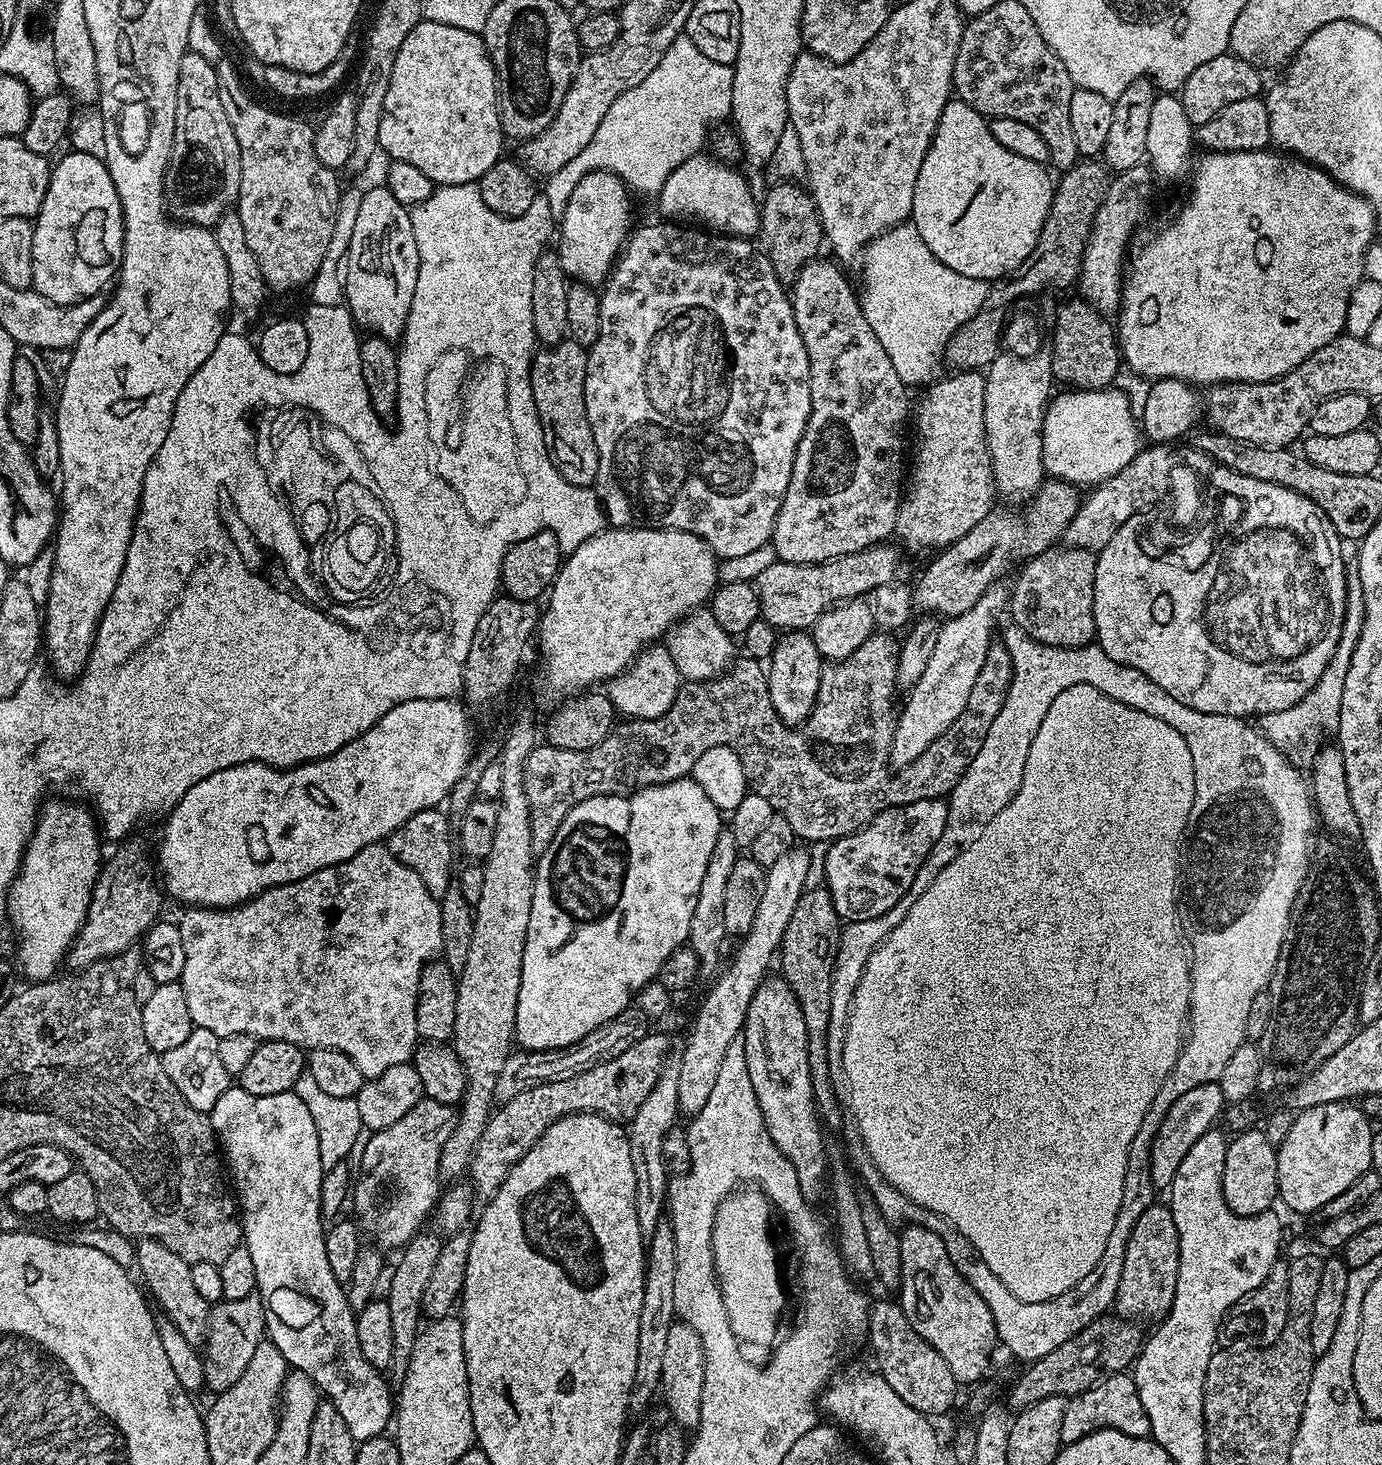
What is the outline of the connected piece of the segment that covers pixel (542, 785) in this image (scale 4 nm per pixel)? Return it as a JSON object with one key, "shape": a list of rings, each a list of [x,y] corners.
{"shape":[[[883,630],[873,631],[866,642],[862,642],[862,646],[850,654],[850,658],[825,663],[822,678],[818,682],[814,710],[803,724],[796,727],[784,724],[778,718],[768,697],[766,672],[761,661],[743,658],[737,659],[727,672],[715,680],[685,683],[666,714],[653,720],[621,719],[612,727],[610,734],[606,734],[606,738],[602,738],[602,742],[590,750],[536,747],[524,767],[533,845],[547,846],[565,814],[586,798],[631,794],[637,788],[685,779],[691,773],[694,762],[698,762],[698,758],[702,758],[710,746],[730,746],[730,750],[742,758],[742,770],[746,770],[751,791],[762,794],[762,798],[770,802],[773,813],[790,822],[790,830],[794,830],[801,841],[831,842],[865,828],[872,817],[884,808],[897,808],[923,800],[944,800],[951,796],[954,786],[958,786],[962,774],[966,774],[974,754],[982,750],[982,742],[994,718],[998,718],[998,710],[1002,710],[1006,702],[1012,681],[1012,659],[1003,643],[993,643],[986,658],[986,666],[982,666],[982,674],[978,674],[978,682],[974,682],[974,690],[970,690],[970,702],[966,702],[966,710],[958,714],[954,726],[950,726],[942,738],[930,742],[930,746],[926,746],[926,750],[917,760],[910,762],[910,766],[891,772],[888,752],[892,749],[892,735],[898,715],[896,662],[900,649],[896,638]]]}

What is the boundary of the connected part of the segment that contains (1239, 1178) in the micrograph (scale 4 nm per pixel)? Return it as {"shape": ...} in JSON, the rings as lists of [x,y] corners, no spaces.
{"shape":[[[1253,1126],[1246,1132],[1237,1132],[1229,1139],[1226,1150],[1226,1166],[1222,1170],[1222,1194],[1226,1198],[1226,1206],[1234,1210],[1239,1216],[1253,1216],[1269,1211],[1272,1203],[1278,1200],[1278,1158],[1276,1157],[1277,1145],[1270,1142],[1263,1130]]]}

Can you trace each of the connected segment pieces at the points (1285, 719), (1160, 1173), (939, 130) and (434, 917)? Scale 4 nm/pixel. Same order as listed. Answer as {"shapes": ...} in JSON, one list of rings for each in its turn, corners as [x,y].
{"shapes":[[[[1344,631],[1340,635],[1338,646],[1326,666],[1320,681],[1290,710],[1271,712],[1259,717],[1260,733],[1284,755],[1287,760],[1301,770],[1311,769],[1314,758],[1325,747],[1328,735],[1335,733],[1340,727],[1340,711],[1342,710],[1342,686],[1346,682],[1346,670],[1350,670],[1350,658],[1356,645],[1353,633]]],[[[1215,1083],[1194,1086],[1194,1090],[1182,1094],[1182,1098],[1178,1098],[1178,1102],[1174,1102],[1170,1110],[1166,1110],[1166,1118],[1162,1118],[1152,1139],[1150,1154],[1150,1178],[1156,1189],[1171,1189],[1174,1174],[1178,1174],[1178,1166],[1182,1163],[1182,1158],[1186,1158],[1190,1146],[1194,1146],[1194,1142],[1202,1138],[1202,1134],[1213,1131],[1215,1124],[1212,1123],[1221,1119],[1225,1107],[1226,1101],[1220,1085]]],[[[959,98],[949,99],[926,150],[926,158],[922,158],[922,170],[914,186],[911,223],[916,225],[918,234],[922,234],[922,242],[930,246],[934,258],[950,266],[950,270],[966,274],[966,278],[999,280],[1026,262],[1042,234],[1054,195],[1054,180],[1048,177],[1048,170],[1043,164],[1006,150],[1006,146],[994,138],[981,112]]],[[[387,843],[367,844],[354,858],[341,864],[330,866],[326,870],[318,870],[298,882],[278,884],[276,887],[258,894],[246,904],[237,904],[235,908],[198,908],[189,907],[184,917],[178,920],[182,934],[182,946],[186,950],[186,966],[179,978],[180,989],[186,994],[186,1010],[190,1014],[193,1025],[210,1030],[221,1038],[225,1036],[253,1036],[257,1042],[266,1040],[285,1040],[294,1042],[294,1046],[311,1050],[313,1048],[329,1048],[338,1050],[358,1066],[358,1070],[366,1078],[386,1074],[390,1066],[407,1064],[416,1053],[420,1035],[418,1034],[418,1018],[416,1003],[418,1002],[418,986],[422,978],[422,970],[433,963],[443,953],[442,910],[440,900],[426,890],[422,878],[410,870],[388,849]]]]}

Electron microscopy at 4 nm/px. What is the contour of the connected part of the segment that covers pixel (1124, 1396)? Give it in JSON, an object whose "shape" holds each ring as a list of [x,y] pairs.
{"shape":[[[1116,1372],[1113,1376],[1107,1376],[1068,1400],[1066,1414],[1062,1417],[1061,1445],[1078,1442],[1078,1438],[1103,1428],[1131,1436],[1152,1435],[1150,1418],[1146,1418],[1146,1406],[1142,1406],[1142,1398],[1138,1398],[1138,1386],[1128,1372]]]}

